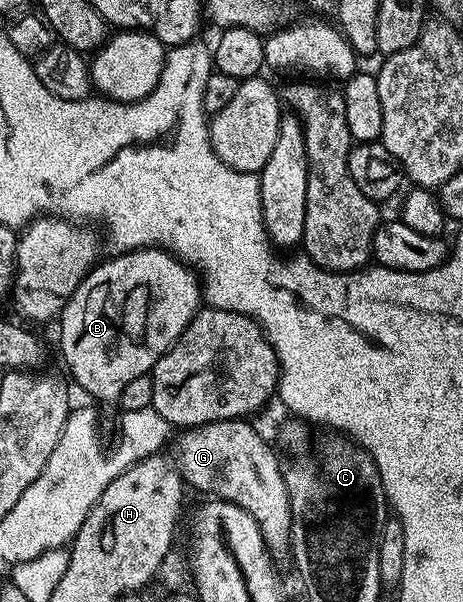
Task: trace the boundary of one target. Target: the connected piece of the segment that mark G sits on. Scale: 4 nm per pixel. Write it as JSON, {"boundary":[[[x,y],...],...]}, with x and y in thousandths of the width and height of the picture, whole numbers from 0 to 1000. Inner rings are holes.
{"boundary":[[[527,694],[441,703],[434,709],[393,714],[384,723],[391,724],[384,729],[380,724],[369,736],[369,761],[393,797],[410,811],[458,809],[488,832],[518,831],[521,816],[538,816],[538,831],[527,837],[533,852],[564,872],[583,917],[598,925],[613,915],[618,920],[626,914],[629,839],[611,769],[598,764],[579,733]]]}

